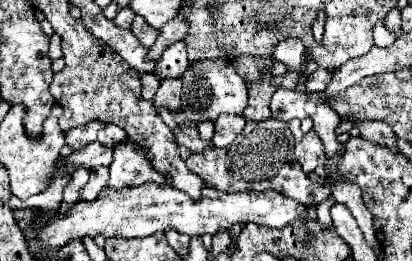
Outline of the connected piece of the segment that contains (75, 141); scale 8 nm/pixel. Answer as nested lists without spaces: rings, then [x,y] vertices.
[[[88,122],[84,126],[78,126],[76,130],[68,130],[66,132],[66,142],[74,148],[74,150],[80,150],[84,146],[88,146],[90,142],[96,140],[96,134],[100,128],[104,128],[106,124],[102,122]]]

